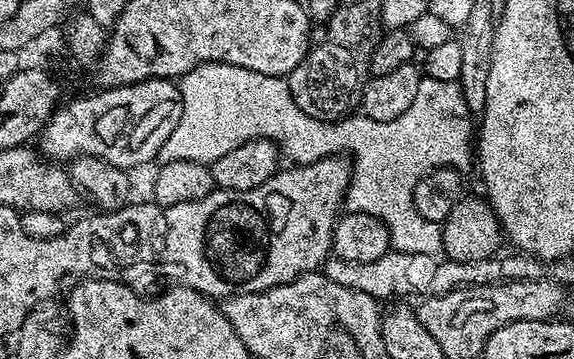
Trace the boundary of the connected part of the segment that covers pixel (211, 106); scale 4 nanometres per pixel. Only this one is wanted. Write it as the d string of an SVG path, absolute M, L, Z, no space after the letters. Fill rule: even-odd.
M202 63L181 76L180 86L182 116L168 141L160 145L156 156L159 162L196 161L209 165L253 139L273 140L294 165L315 163L330 155L349 157L352 170L345 210L380 217L388 225L393 250L443 254L442 224L420 215L414 204L414 190L416 181L440 164L462 169L469 159L471 162L476 123L459 83L422 78L412 105L392 121L372 121L361 113L337 121L313 119L292 101L285 78L227 63Z

